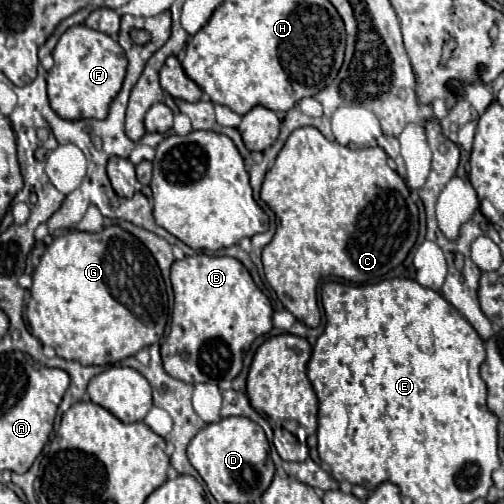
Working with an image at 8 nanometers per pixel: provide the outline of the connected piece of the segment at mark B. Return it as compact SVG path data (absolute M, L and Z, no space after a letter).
M185 256L171 266L175 306L171 332L161 344L165 372L181 382L233 380L243 368L245 346L273 328L269 298L255 286L249 270L231 256Z

